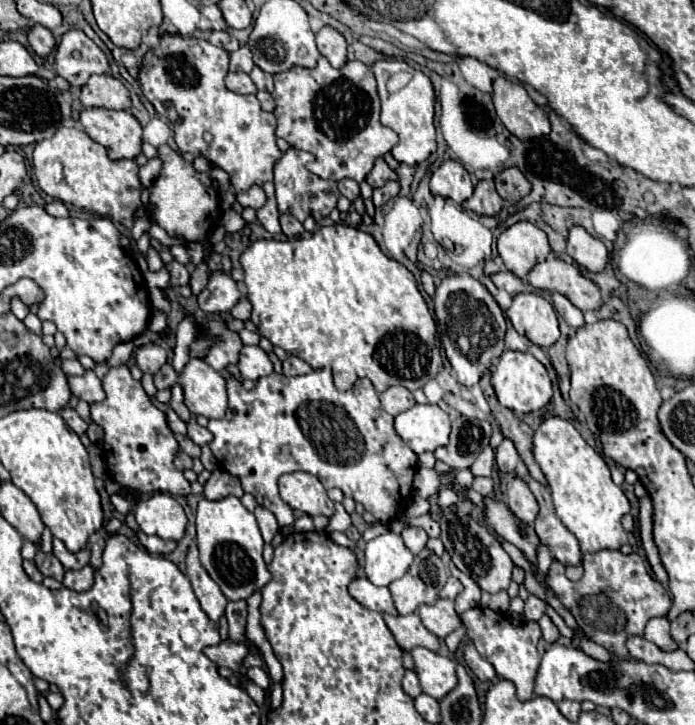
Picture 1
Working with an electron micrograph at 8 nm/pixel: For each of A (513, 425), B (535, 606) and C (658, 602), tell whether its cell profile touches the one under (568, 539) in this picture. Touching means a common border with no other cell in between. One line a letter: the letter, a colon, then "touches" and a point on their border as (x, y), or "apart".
A: touches (532, 476)
B: apart
C: touches (560, 562)

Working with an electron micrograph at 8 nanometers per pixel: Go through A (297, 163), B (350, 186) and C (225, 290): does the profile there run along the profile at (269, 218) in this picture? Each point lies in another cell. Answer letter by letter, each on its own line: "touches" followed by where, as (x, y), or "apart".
A: touches (276, 198)
B: apart
C: apart

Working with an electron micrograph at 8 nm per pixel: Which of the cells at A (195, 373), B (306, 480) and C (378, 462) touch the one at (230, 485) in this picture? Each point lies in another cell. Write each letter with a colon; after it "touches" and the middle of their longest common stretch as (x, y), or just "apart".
A: apart
B: apart
C: touches (234, 476)

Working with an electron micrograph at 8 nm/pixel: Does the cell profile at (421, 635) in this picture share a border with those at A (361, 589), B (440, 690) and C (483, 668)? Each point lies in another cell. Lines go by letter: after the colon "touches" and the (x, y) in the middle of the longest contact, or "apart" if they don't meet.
A: touches (390, 613)
B: touches (424, 648)
C: apart

